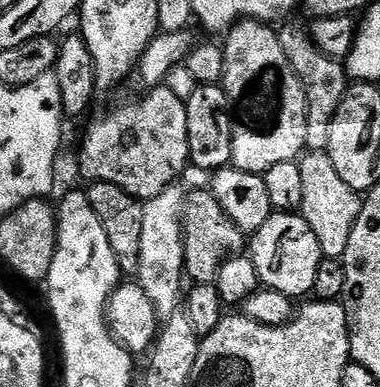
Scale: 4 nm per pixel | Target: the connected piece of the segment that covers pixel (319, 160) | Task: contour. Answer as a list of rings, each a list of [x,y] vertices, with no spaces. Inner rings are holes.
[[[308,151],[301,154],[298,162],[302,171],[302,205],[299,214],[303,215],[310,229],[314,229],[321,256],[325,259],[343,260],[346,241],[350,241],[350,229],[354,229],[354,221],[358,221],[361,192],[350,189],[350,185],[342,181],[327,151]]]

